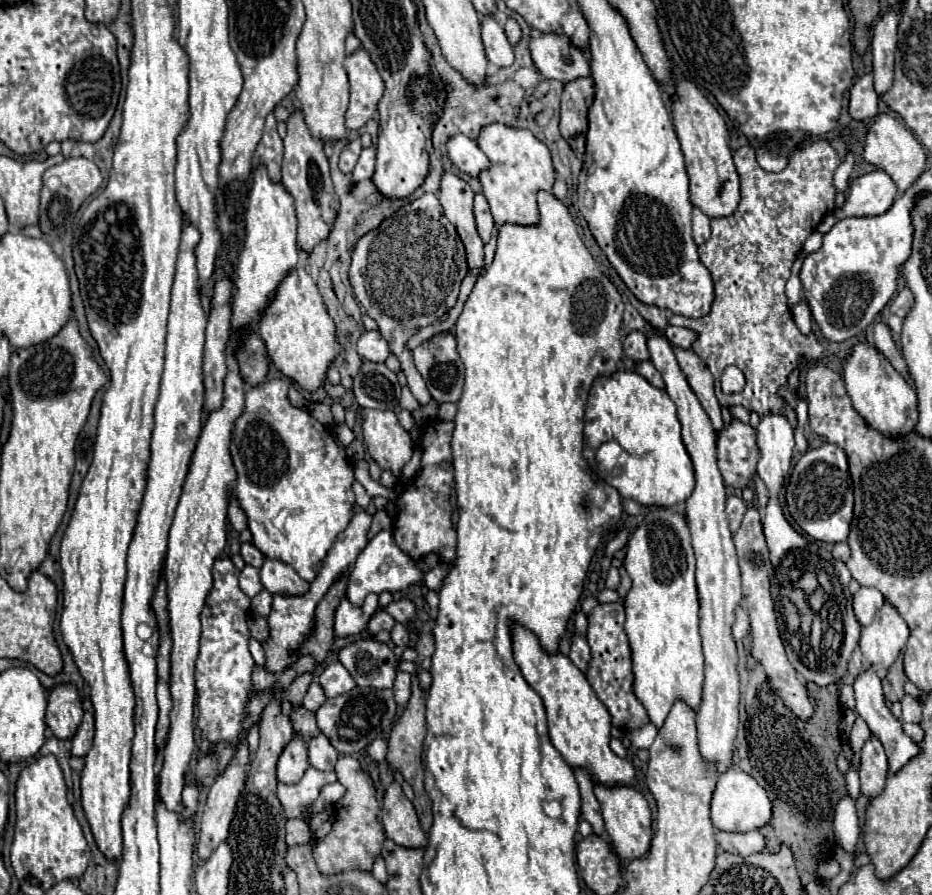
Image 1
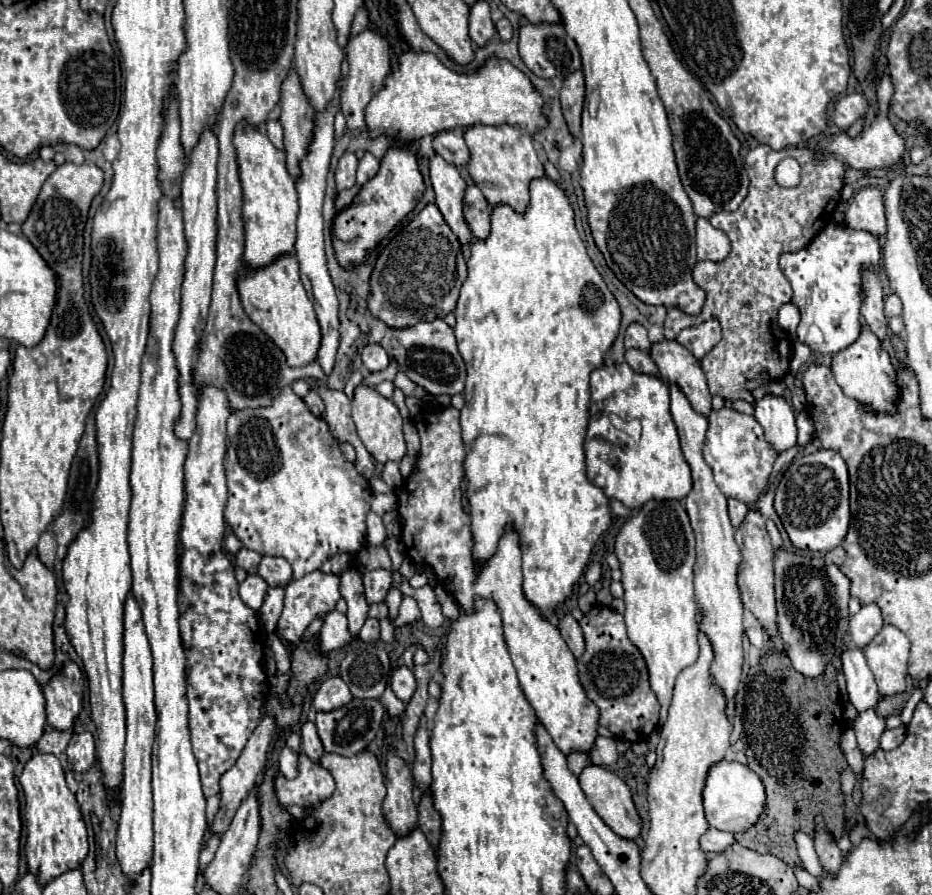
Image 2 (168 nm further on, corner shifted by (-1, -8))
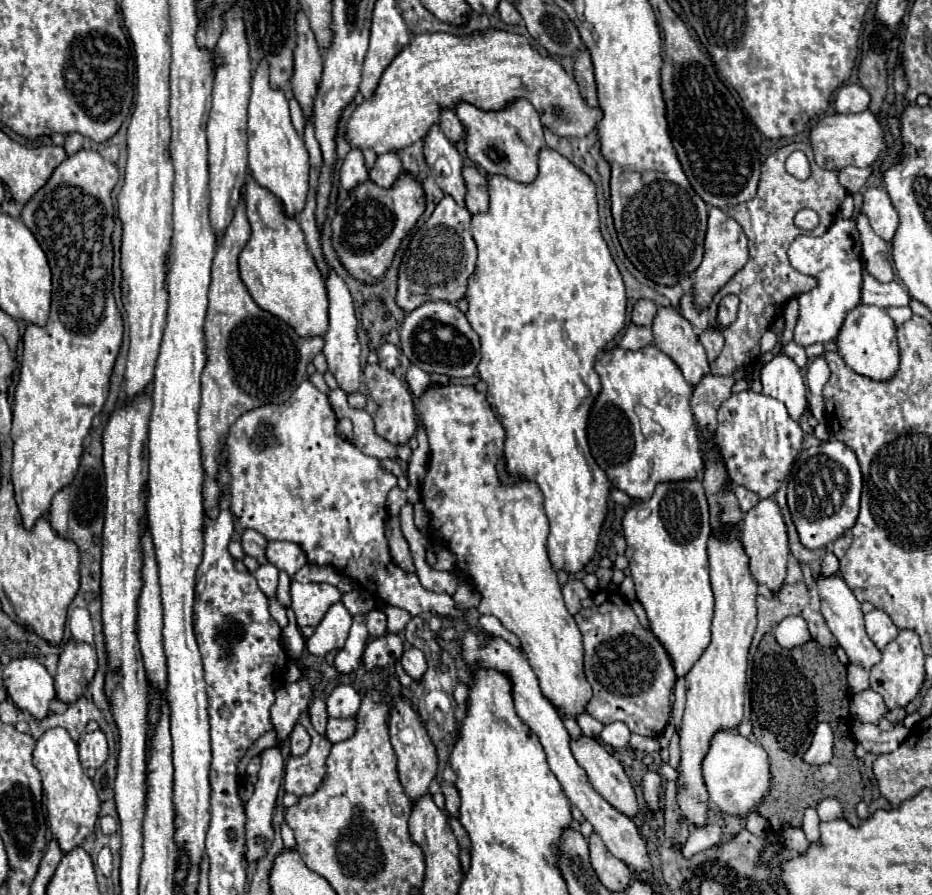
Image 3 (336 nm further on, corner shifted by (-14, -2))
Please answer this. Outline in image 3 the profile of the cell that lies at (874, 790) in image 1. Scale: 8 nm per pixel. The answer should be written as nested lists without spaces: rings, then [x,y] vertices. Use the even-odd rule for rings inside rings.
[[[872,689],[856,693],[850,703],[850,713],[854,713],[856,721],[862,721],[862,723],[878,725],[878,721],[886,715],[886,711],[888,707],[884,699],[880,699],[880,695],[876,695],[876,691]]]

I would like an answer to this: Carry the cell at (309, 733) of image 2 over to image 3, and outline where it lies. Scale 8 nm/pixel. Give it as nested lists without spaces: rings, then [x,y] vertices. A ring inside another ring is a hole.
[[[312,699],[310,707],[308,707],[308,713],[310,713],[310,721],[314,725],[314,729],[326,737],[326,723],[328,723],[328,713],[326,713],[326,703],[322,699]]]

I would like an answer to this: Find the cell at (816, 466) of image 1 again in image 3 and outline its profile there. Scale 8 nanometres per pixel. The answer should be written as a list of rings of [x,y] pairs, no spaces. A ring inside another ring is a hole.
[[[832,439],[802,451],[788,479],[788,507],[800,541],[808,549],[820,549],[842,537],[858,519],[862,473],[856,453]]]

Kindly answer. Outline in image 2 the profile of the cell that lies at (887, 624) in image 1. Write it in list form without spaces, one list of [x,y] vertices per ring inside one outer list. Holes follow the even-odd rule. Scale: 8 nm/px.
[[[883,625],[883,631],[867,647],[863,647],[863,651],[879,685],[879,699],[903,693],[907,687],[907,635],[893,625]]]

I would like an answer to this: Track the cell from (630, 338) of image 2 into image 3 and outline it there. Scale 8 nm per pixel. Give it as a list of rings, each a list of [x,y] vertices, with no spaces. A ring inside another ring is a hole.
[[[642,299],[642,301],[636,303],[636,307],[632,311],[632,323],[640,325],[640,327],[650,327],[654,317],[656,317],[656,313],[658,313],[658,307],[652,301]]]

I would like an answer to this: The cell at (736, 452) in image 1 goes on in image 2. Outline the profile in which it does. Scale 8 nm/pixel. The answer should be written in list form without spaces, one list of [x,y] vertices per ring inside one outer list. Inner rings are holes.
[[[723,407],[719,411],[711,411],[707,415],[709,429],[705,435],[703,455],[707,465],[713,469],[715,481],[725,497],[739,499],[747,505],[753,505],[761,491],[767,487],[769,475],[773,471],[773,463],[777,459],[775,449],[765,439],[763,427],[755,421],[753,415],[745,415],[735,411],[733,407]]]

